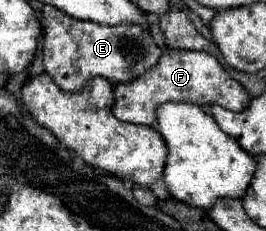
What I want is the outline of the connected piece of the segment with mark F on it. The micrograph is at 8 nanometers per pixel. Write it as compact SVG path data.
M164 50L160 62L148 70L144 76L130 84L118 84L114 88L114 116L124 122L134 122L140 126L154 126L156 108L164 102L188 102L198 106L218 104L232 112L248 106L250 96L244 92L242 84L230 78L230 74L220 66L220 62L208 52L190 50Z

